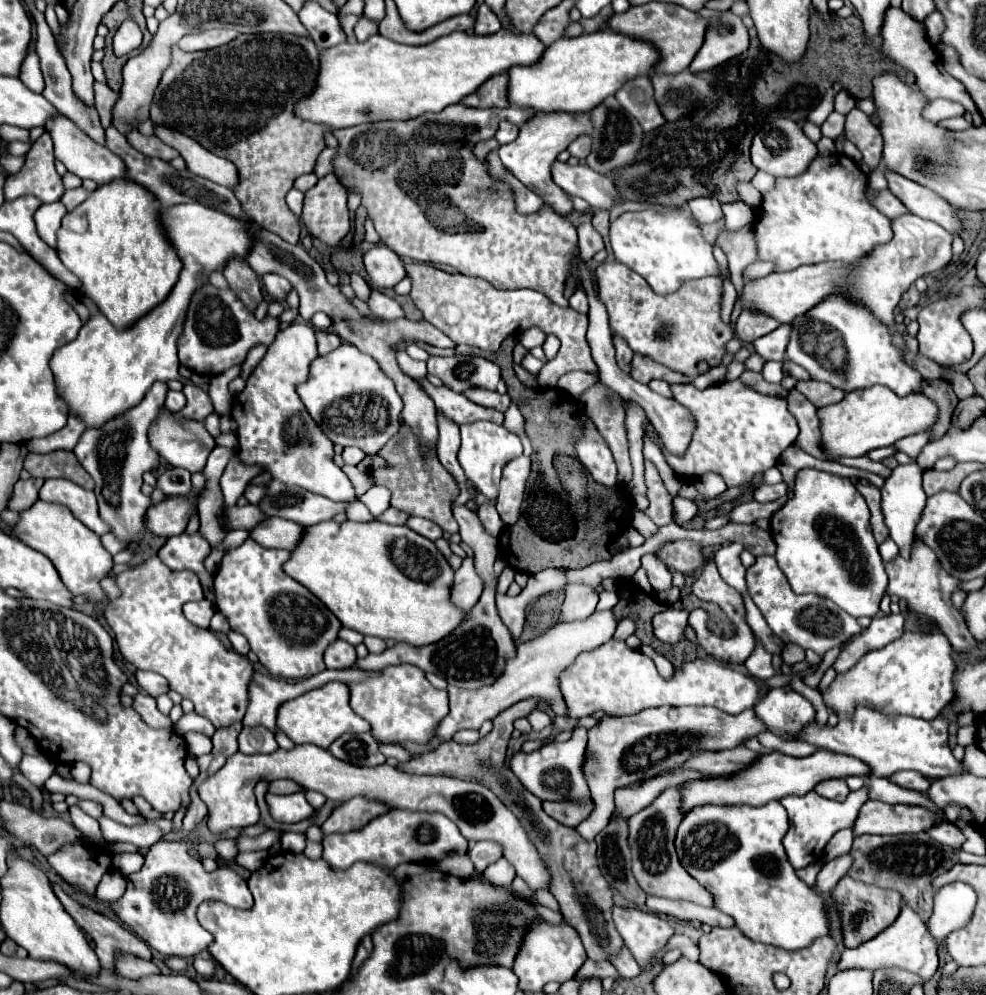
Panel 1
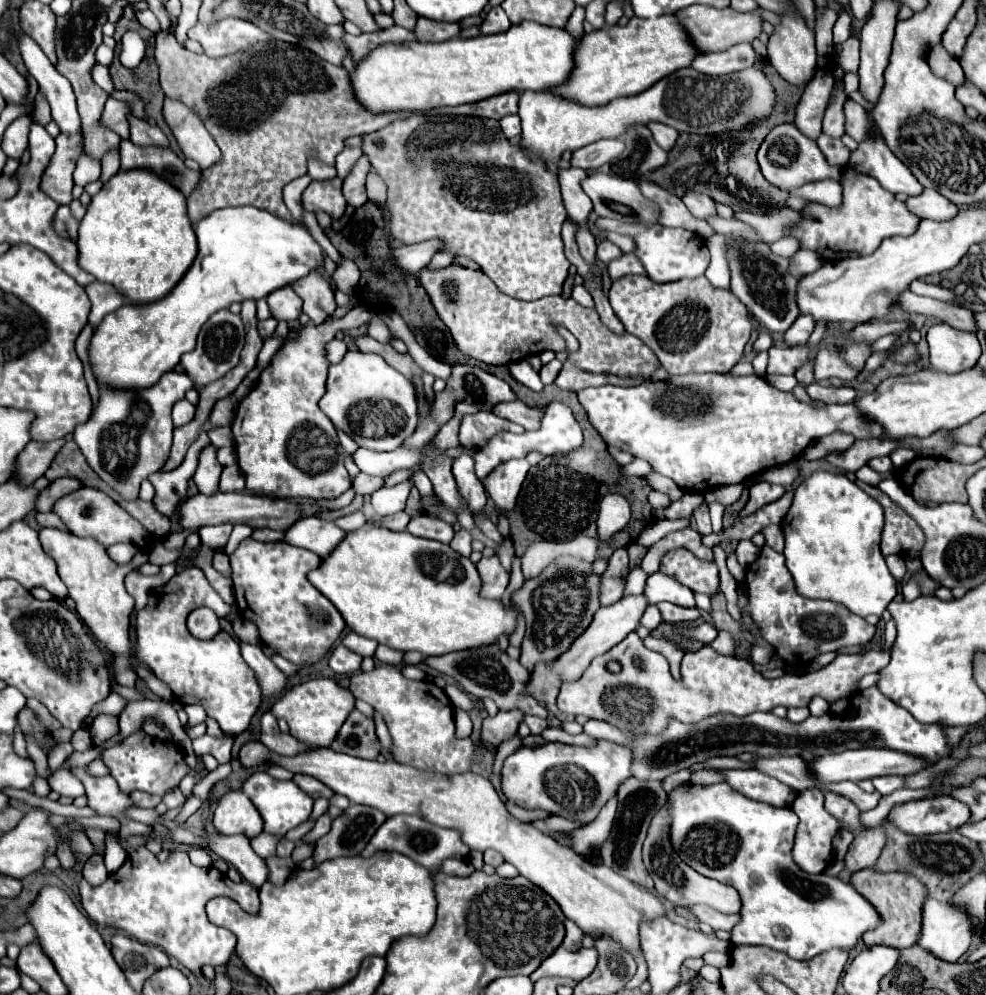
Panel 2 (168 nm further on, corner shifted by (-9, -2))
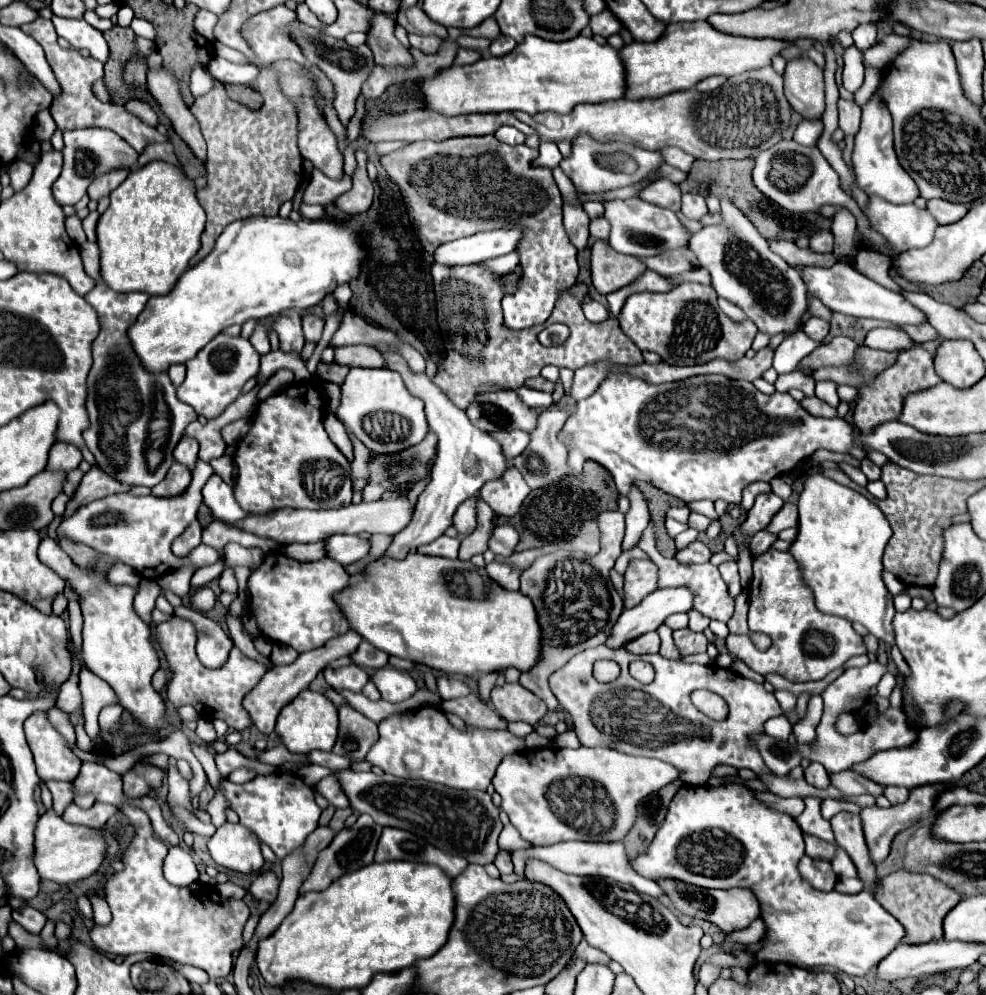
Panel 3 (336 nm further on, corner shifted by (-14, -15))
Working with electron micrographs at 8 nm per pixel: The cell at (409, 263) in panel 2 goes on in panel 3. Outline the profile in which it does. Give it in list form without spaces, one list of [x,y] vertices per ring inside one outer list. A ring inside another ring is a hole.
[[[491,230],[491,232],[473,234],[467,238],[459,238],[455,242],[441,244],[435,250],[433,260],[445,266],[477,264],[481,260],[513,252],[515,244],[519,242],[519,236],[521,236],[519,230]]]

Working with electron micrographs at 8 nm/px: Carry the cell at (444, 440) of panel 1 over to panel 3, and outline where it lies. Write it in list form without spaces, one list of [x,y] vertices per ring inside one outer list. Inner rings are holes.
[[[479,494],[467,498],[463,504],[459,504],[459,508],[453,516],[453,526],[459,530],[461,536],[471,534],[477,526],[477,498],[479,498]]]

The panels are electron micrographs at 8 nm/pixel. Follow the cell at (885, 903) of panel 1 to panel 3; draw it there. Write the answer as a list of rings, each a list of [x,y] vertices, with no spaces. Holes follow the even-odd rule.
[[[899,870],[879,880],[875,900],[903,924],[905,928],[905,936],[901,940],[903,944],[927,944],[943,938],[941,928],[943,918],[961,900],[961,896],[927,874],[911,874]]]

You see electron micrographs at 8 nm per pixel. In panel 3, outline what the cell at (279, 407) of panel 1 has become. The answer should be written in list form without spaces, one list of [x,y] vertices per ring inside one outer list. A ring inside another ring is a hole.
[[[313,382],[295,384],[257,404],[255,416],[251,418],[251,428],[237,442],[237,450],[233,456],[237,466],[235,498],[243,510],[263,514],[283,506],[321,510],[321,508],[343,508],[351,504],[349,460],[339,452],[339,448],[327,436],[323,426],[323,416],[325,416],[325,400]]]

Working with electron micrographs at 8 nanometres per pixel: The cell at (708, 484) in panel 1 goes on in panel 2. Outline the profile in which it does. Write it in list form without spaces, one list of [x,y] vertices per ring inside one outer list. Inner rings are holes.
[[[710,503],[710,515],[712,515],[712,529],[714,529],[714,533],[720,533],[720,531],[722,531],[724,505],[720,505],[720,503]]]

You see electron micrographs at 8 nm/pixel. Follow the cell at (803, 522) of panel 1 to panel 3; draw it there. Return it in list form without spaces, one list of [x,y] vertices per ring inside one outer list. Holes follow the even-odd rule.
[[[811,474],[799,496],[797,538],[789,552],[801,568],[807,588],[815,596],[815,606],[823,614],[835,614],[849,622],[863,624],[885,644],[895,642],[891,620],[895,616],[893,596],[881,572],[883,548],[891,538],[891,526],[883,512],[863,494],[837,484],[823,474]]]

